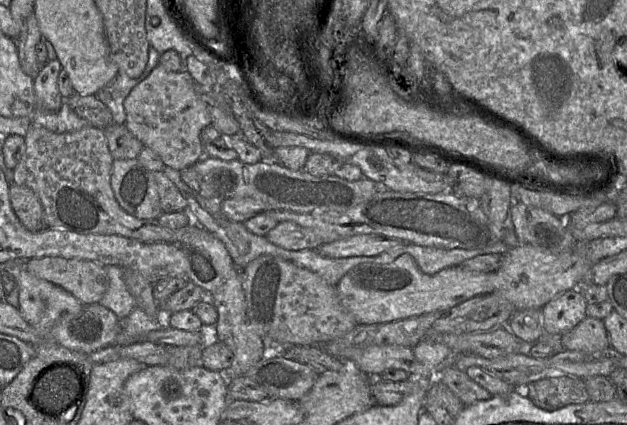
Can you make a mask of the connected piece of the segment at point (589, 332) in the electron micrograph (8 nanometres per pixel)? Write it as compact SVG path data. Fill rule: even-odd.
M586 316L578 325L561 335L564 350L598 353L610 346L608 332L602 320Z

